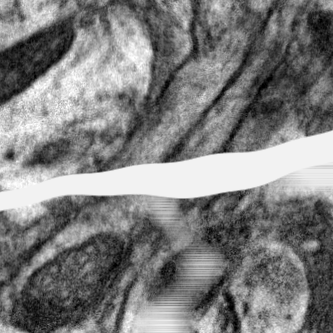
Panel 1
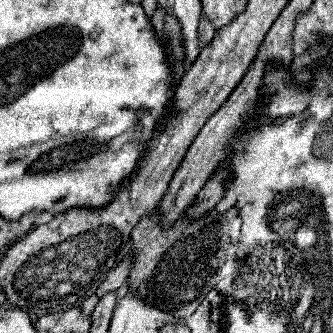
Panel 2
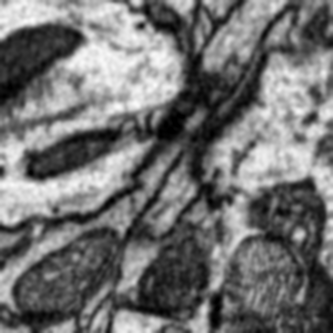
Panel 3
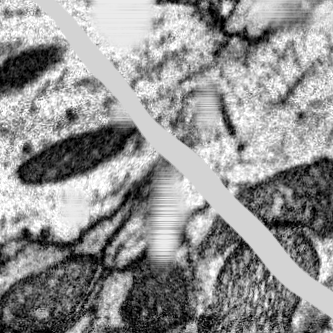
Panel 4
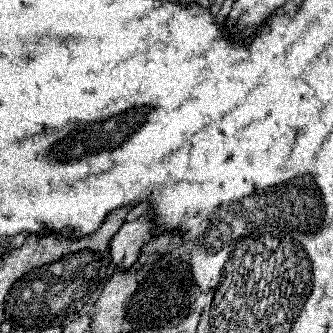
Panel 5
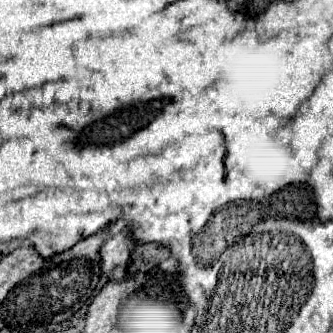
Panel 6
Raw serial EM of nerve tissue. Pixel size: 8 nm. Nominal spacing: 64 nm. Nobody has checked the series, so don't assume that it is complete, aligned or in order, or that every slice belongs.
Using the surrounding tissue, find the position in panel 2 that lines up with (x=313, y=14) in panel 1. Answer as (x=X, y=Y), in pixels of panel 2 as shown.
(x=315, y=31)

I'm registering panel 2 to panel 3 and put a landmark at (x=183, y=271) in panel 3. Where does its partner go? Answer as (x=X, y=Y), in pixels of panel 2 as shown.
(x=180, y=273)

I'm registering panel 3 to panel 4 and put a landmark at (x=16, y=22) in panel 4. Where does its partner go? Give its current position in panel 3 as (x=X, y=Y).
(x=16, y=3)

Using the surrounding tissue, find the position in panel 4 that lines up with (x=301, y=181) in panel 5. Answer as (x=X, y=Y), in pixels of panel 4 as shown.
(x=316, y=169)

